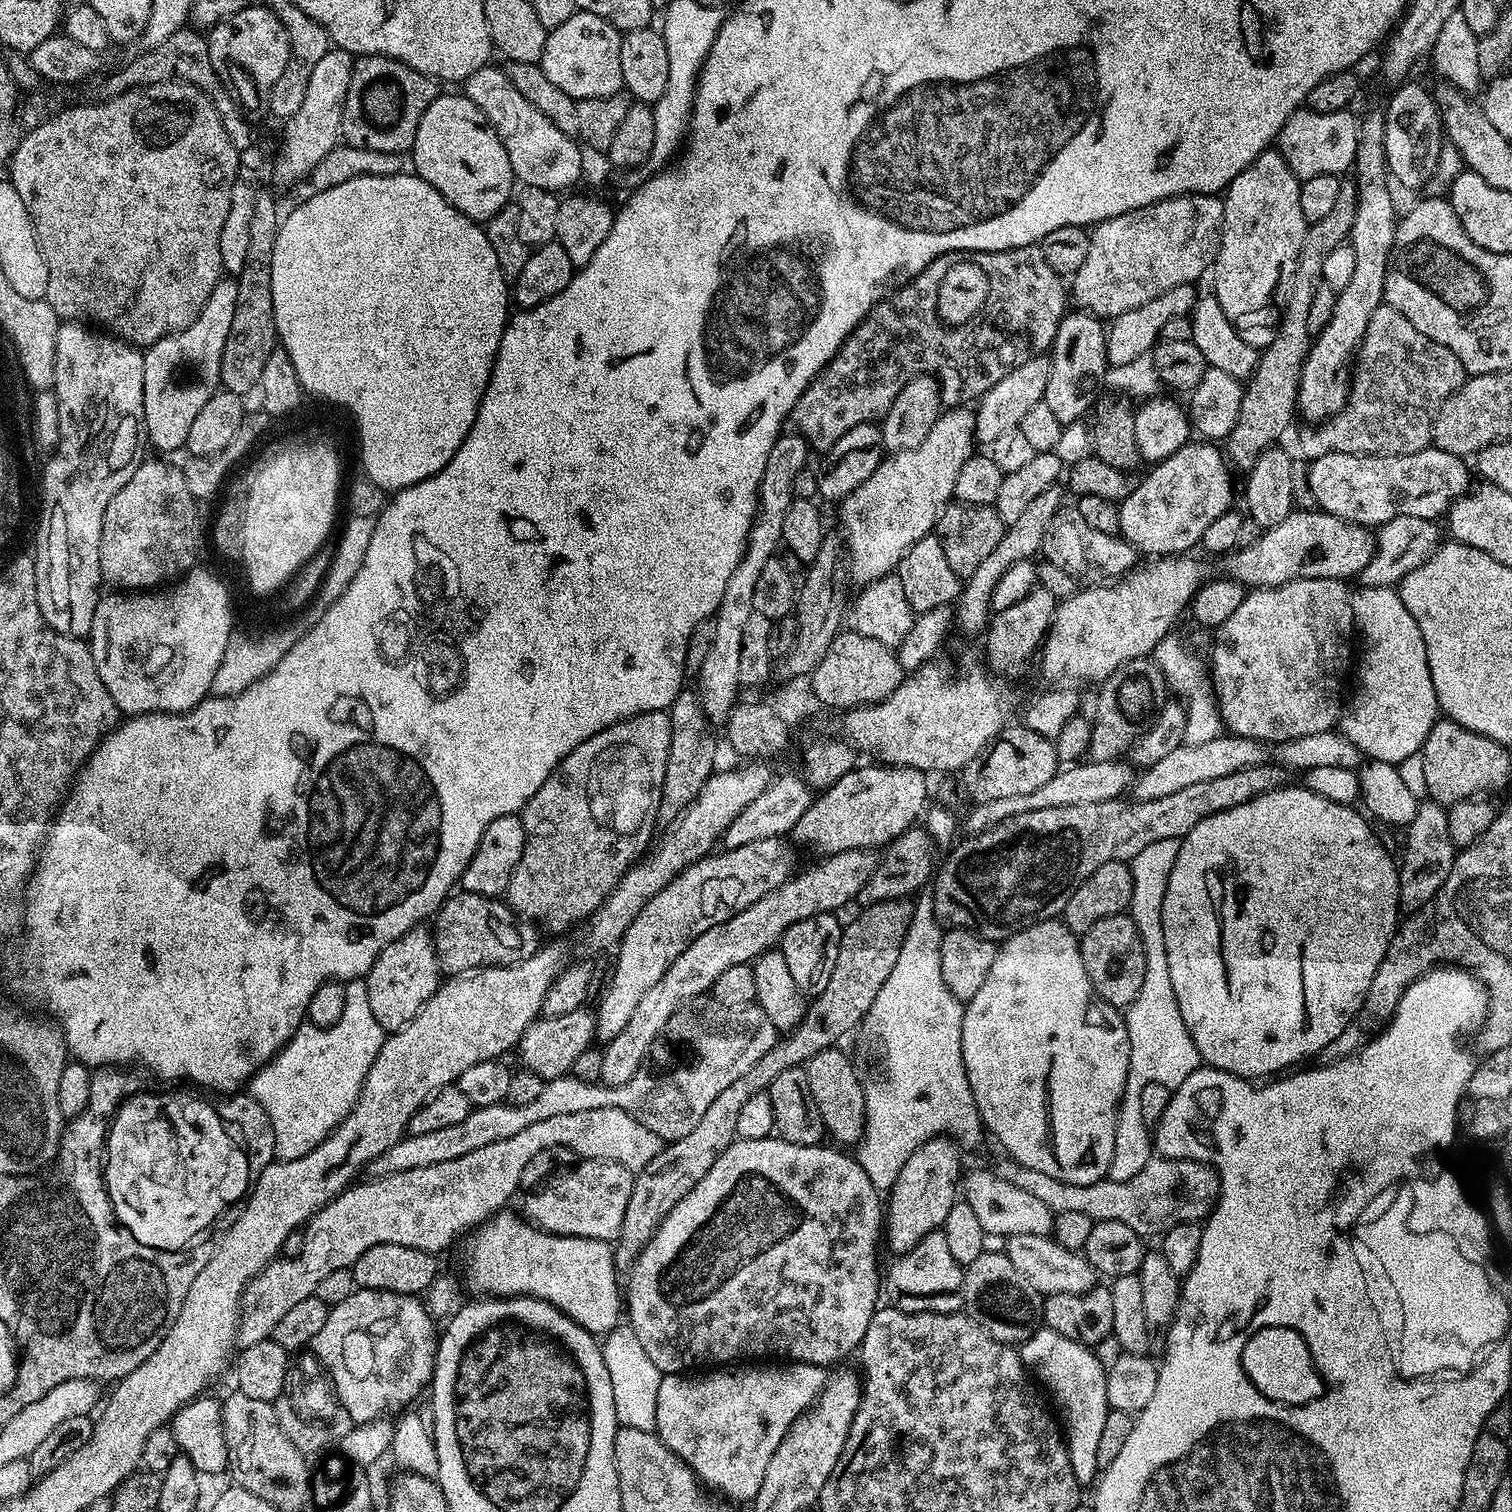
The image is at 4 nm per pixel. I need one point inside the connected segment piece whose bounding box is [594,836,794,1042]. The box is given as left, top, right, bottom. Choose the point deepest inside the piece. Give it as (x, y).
(712, 890)

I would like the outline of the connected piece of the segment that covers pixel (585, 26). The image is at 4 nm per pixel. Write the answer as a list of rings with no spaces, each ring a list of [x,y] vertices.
[[[576,11],[562,26],[551,29],[546,38],[546,46],[542,50],[540,68],[554,82],[566,90],[575,100],[586,98],[606,98],[610,94],[621,91],[622,82],[622,33],[606,18],[598,18],[598,14]]]

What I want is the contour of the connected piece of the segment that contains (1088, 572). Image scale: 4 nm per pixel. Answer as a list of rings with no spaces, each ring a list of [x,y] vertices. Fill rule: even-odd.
[[[1062,506],[1054,514],[1046,530],[1046,538],[1042,538],[1040,552],[1047,563],[1066,570],[1066,574],[1076,581],[1092,586],[1113,578],[1123,578],[1138,564],[1138,553],[1127,540],[1119,535],[1111,536],[1102,534],[1102,530],[1094,530],[1094,526],[1089,526],[1082,514],[1078,514],[1075,506]]]

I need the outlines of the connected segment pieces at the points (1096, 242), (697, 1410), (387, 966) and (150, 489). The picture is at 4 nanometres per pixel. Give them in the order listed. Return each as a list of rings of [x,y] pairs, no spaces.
[[[1219,195],[1215,196],[1171,196],[1168,200],[1156,200],[1150,206],[1139,208],[1133,212],[1126,214],[1118,214],[1109,220],[1102,220],[1095,225],[1090,232],[1090,254],[1086,254],[1086,262],[1082,262],[1082,270],[1078,270],[1076,275],[1070,280],[1070,300],[1072,300],[1077,309],[1085,312],[1091,312],[1093,316],[1101,318],[1115,318],[1126,314],[1126,310],[1134,310],[1138,306],[1142,306],[1146,302],[1150,302],[1150,298],[1158,298],[1158,294],[1166,294],[1166,290],[1174,290],[1174,286],[1182,286],[1183,284],[1195,285],[1196,279],[1203,274],[1204,271],[1211,269],[1216,263],[1216,252],[1220,248],[1220,231],[1222,230],[1222,222],[1224,221],[1224,201]]]
[[[752,1362],[747,1366],[724,1366],[719,1370],[708,1370],[705,1376],[696,1376],[700,1374],[664,1374],[661,1375],[660,1385],[658,1386],[658,1410],[656,1411],[656,1430],[655,1433],[670,1450],[682,1458],[695,1472],[697,1480],[705,1489],[713,1493],[721,1492],[723,1499],[728,1502],[737,1502],[736,1500],[745,1500],[751,1502],[755,1500],[758,1490],[762,1486],[762,1478],[766,1474],[766,1466],[770,1466],[770,1458],[774,1458],[774,1450],[786,1438],[786,1434],[792,1428],[792,1423],[804,1412],[808,1411],[809,1406],[820,1397],[820,1391],[823,1390],[828,1382],[829,1373],[818,1364],[801,1364],[799,1362]]]
[[[424,926],[411,928],[402,938],[390,942],[374,962],[366,977],[370,994],[370,1011],[378,1018],[385,1033],[397,1032],[413,1020],[442,983],[440,963],[436,957],[436,942]]]
[[[145,459],[143,462],[137,463],[130,482],[126,482],[126,486],[122,486],[122,490],[118,490],[118,494],[114,494],[110,498],[110,506],[106,506],[106,514],[102,518],[102,542],[98,550],[100,578],[105,585],[113,584],[111,587],[116,590],[152,590],[157,586],[163,585],[165,582],[171,581],[173,578],[179,577],[181,574],[189,571],[189,569],[197,563],[196,547],[200,544],[200,520],[196,517],[198,501],[190,494],[189,490],[187,490],[186,478],[180,468],[175,468],[174,465],[167,464],[167,462],[164,461],[167,459],[156,459],[160,460],[146,461],[147,459]]]

